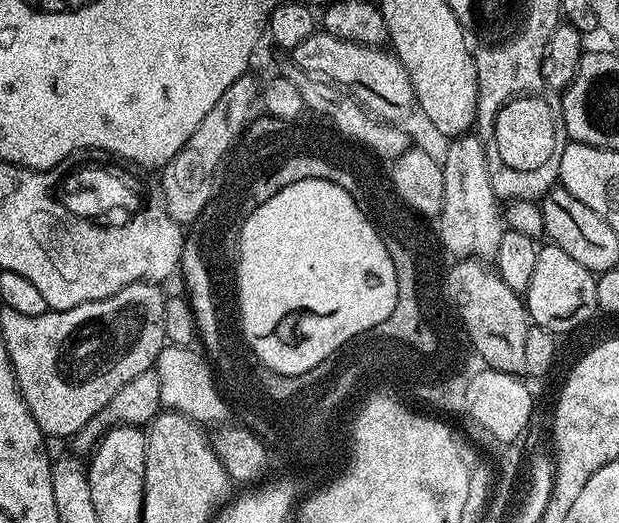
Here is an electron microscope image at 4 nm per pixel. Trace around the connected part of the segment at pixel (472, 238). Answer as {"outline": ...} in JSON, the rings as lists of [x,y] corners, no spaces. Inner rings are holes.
{"outline":[[[465,133],[455,136],[442,154],[442,189],[444,204],[438,216],[438,236],[443,250],[452,257],[475,257],[495,260],[498,244],[506,229],[501,204],[490,185],[490,169],[484,143],[479,134]]]}

